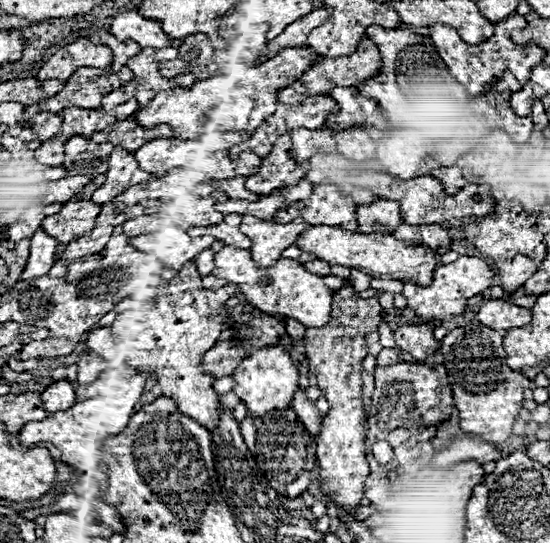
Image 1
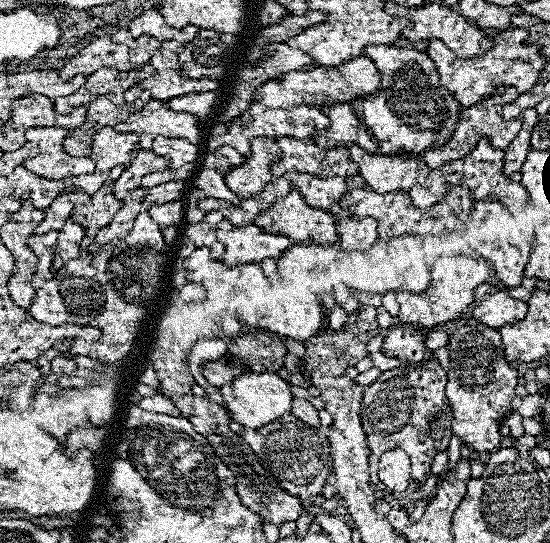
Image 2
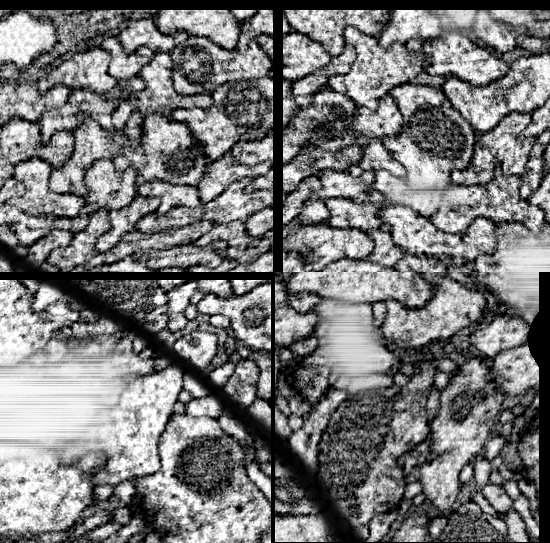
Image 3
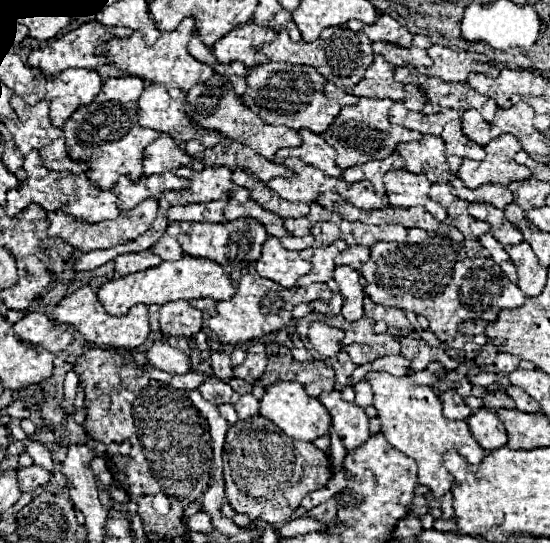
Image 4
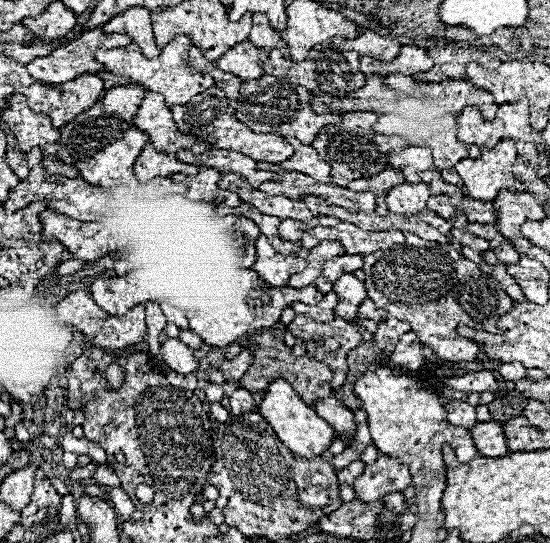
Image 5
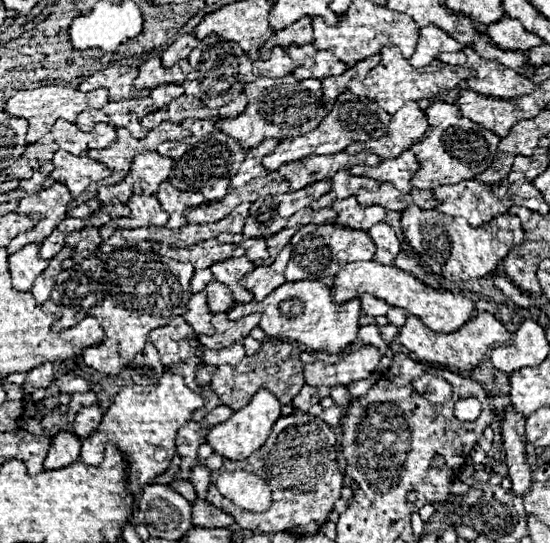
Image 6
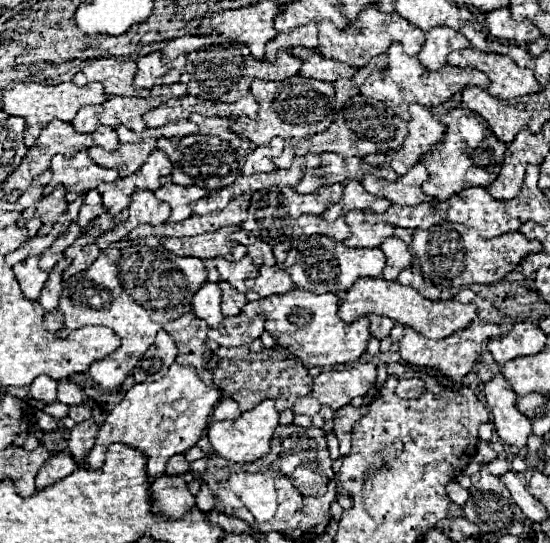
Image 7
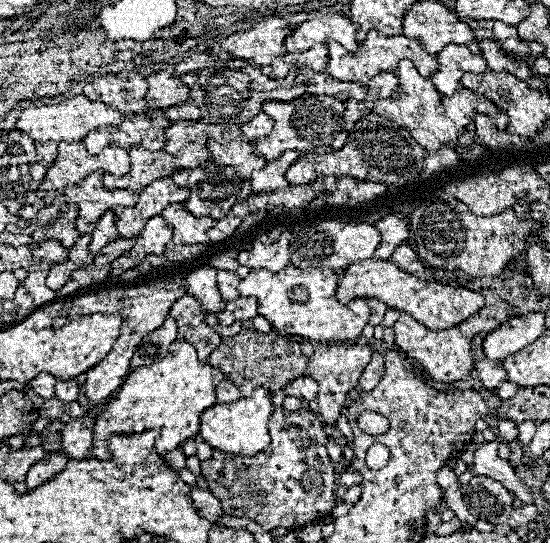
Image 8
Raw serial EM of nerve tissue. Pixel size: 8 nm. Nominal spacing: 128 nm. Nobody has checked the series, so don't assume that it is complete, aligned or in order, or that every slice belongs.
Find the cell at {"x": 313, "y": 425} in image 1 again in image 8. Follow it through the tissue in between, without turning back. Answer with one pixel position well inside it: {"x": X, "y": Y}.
{"x": 305, "y": 388}

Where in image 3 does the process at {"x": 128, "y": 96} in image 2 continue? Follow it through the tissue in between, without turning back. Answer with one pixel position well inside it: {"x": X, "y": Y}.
{"x": 159, "y": 96}

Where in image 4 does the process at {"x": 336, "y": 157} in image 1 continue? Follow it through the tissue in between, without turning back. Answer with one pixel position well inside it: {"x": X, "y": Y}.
{"x": 213, "y": 212}

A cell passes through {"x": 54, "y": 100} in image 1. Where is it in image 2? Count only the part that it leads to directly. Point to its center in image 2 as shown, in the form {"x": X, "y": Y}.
{"x": 106, "y": 82}

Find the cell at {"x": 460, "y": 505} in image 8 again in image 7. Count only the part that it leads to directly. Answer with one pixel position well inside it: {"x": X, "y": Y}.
{"x": 459, "y": 496}

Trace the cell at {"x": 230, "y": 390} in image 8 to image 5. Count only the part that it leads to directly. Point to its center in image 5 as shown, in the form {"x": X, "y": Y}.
{"x": 331, "y": 411}

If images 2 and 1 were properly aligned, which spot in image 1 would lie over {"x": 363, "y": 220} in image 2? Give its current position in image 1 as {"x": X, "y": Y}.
{"x": 389, "y": 213}

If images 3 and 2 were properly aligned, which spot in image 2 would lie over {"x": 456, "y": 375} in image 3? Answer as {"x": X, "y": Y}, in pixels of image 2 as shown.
{"x": 466, "y": 353}

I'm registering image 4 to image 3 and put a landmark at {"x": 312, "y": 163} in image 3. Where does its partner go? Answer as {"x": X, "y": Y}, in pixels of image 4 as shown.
{"x": 247, "y": 148}

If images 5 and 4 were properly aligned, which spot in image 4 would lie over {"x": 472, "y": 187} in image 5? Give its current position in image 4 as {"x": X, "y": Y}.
{"x": 470, "y": 180}

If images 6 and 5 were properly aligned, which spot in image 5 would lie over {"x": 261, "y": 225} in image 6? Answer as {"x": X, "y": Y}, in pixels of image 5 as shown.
{"x": 285, "y": 216}

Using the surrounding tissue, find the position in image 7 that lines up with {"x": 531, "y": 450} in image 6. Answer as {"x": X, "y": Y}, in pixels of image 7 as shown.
{"x": 531, "y": 437}

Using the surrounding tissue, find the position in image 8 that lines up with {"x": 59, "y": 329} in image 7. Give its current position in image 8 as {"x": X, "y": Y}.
{"x": 56, "y": 318}

